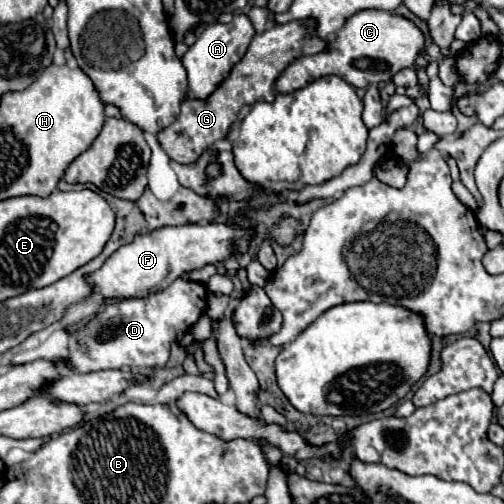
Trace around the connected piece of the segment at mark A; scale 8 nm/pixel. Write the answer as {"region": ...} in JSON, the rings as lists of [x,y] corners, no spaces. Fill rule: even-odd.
{"region":[[[235,13],[231,23],[211,23],[199,33],[197,41],[189,47],[189,51],[181,59],[183,67],[187,69],[189,89],[193,91],[195,97],[205,99],[209,93],[213,93],[213,89],[225,79],[225,75],[229,75],[231,67],[241,59],[241,55],[245,55],[253,35],[255,27],[245,13]]]}

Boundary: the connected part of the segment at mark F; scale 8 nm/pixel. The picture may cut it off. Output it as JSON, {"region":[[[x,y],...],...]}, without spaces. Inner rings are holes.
{"region":[[[189,223],[177,227],[159,227],[147,235],[137,235],[133,243],[121,245],[97,271],[85,275],[93,293],[105,299],[135,299],[169,287],[177,277],[201,269],[209,263],[225,261],[231,253],[245,251],[253,231],[221,223]]]}

